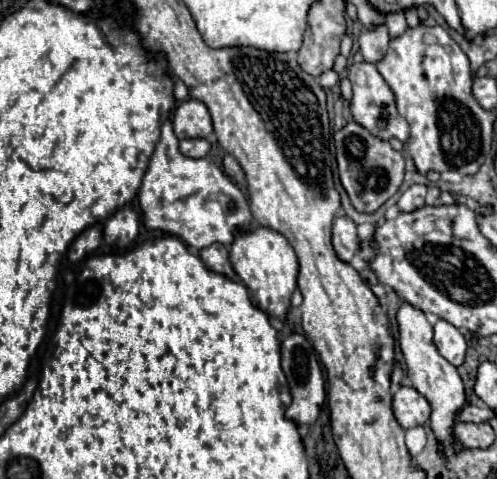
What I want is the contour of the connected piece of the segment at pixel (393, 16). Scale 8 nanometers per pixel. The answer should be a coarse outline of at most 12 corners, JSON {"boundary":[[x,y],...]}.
{"boundary":[[404,12],[386,14],[392,38],[408,28]]}

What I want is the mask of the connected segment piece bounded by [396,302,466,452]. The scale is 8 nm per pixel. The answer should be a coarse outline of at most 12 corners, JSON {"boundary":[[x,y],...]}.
{"boundary":[[402,302],[396,320],[412,386],[432,406],[444,452],[466,402],[456,366],[432,342],[424,312]]}

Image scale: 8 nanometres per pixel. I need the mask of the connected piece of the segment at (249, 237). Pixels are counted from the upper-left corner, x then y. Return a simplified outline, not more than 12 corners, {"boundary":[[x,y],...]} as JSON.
{"boundary":[[236,234],[230,262],[254,304],[286,322],[298,278],[288,240]]}

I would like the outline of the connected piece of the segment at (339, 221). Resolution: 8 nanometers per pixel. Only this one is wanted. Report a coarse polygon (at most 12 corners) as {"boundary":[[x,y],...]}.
{"boundary":[[342,216],[334,220],[332,246],[342,262],[358,250],[356,224]]}

